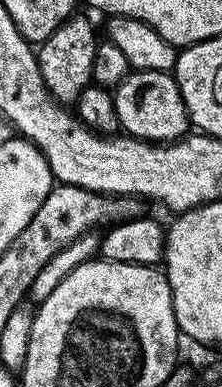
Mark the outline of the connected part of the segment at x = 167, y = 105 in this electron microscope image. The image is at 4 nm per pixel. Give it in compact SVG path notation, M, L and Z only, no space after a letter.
M134 70L127 74L123 82L118 83L113 91L113 96L119 127L131 138L140 138L144 142L165 144L177 142L179 138L186 137L191 129L190 117L182 103L180 88L176 84L173 73L165 70Z

